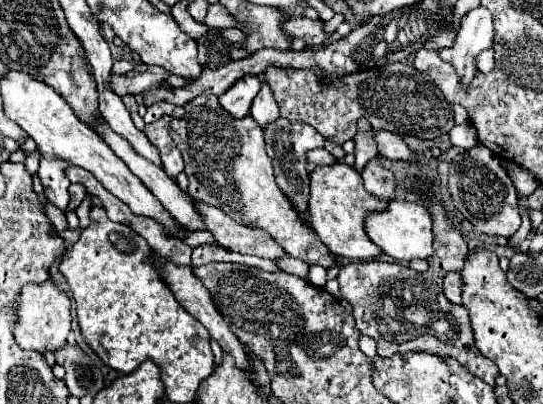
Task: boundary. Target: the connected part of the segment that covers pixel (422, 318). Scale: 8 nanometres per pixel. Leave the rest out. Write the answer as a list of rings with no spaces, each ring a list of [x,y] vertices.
[[[431,203],[429,213],[433,217],[437,251],[431,259],[427,259],[429,269],[425,273],[417,273],[411,267],[399,263],[347,263],[337,275],[341,285],[341,297],[351,303],[353,317],[361,335],[377,341],[381,357],[391,357],[395,353],[407,351],[427,351],[439,357],[455,357],[473,375],[495,387],[495,377],[499,375],[497,365],[483,357],[475,347],[467,309],[463,309],[463,305],[449,303],[443,295],[443,277],[447,271],[459,271],[463,267],[465,255],[469,253],[467,241],[461,237],[453,221],[445,217],[445,211],[439,203]]]

